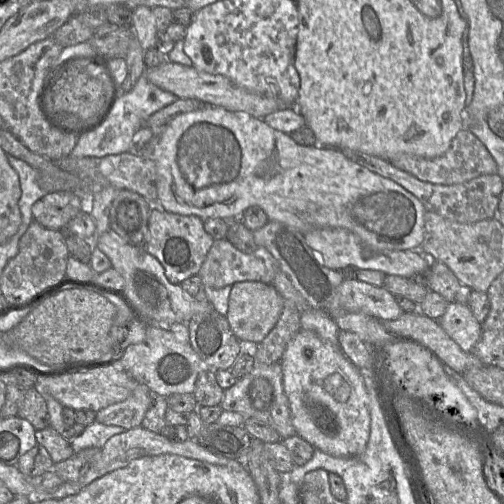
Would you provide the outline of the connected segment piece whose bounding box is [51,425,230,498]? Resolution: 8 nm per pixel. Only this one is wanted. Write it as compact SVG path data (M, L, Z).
M141 425L110 437L101 448L99 459L90 462L90 467L86 474L82 476L78 482L63 482L51 493L51 498L64 498L69 495L76 494L93 480L113 470L125 467L132 460L144 456L156 456L161 454L175 454L221 466L226 466L230 461L228 458L220 457L208 452L199 445L195 439L188 438L183 442L174 442L160 433L155 433L145 429Z

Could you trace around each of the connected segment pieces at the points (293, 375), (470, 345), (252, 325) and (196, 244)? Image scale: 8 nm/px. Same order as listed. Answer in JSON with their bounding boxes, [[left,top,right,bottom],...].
[[280,329,371,457],[438,303,482,352],[225,281,284,344],[146,209,215,284]]

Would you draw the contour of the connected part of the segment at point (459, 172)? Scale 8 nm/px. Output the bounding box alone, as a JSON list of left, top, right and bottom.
[388,126,498,185]

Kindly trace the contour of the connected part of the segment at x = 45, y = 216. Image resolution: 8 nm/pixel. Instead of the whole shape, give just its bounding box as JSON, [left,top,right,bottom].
[32,192,83,230]

